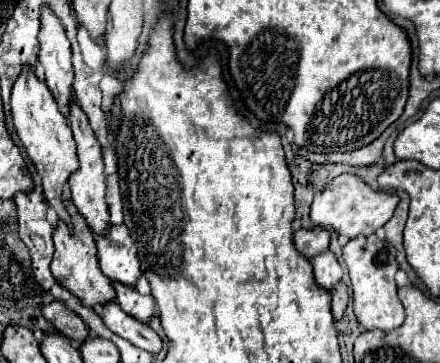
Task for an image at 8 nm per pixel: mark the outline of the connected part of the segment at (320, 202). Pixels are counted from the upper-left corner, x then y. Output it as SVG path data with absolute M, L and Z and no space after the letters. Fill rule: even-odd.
M339 175L337 179L333 179L333 183L329 183L329 187L325 187L321 193L315 195L309 217L311 223L317 227L333 229L337 235L355 239L359 235L367 237L375 233L379 227L383 227L391 219L397 203L399 199L395 195L373 191L363 179L355 175Z

